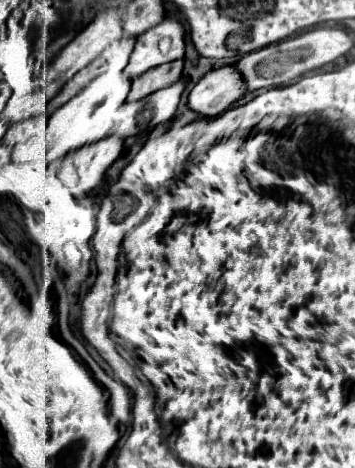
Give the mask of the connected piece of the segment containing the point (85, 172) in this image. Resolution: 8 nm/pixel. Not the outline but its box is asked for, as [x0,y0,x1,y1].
[70,137,122,199]

